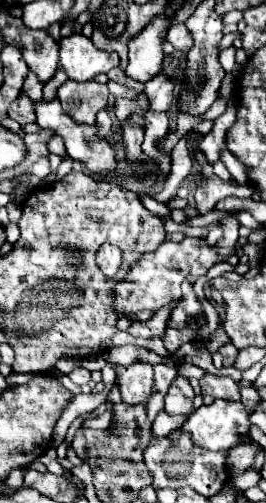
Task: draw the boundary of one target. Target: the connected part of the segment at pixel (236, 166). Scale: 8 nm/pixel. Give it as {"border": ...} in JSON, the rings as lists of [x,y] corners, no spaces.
{"border":[[[227,145],[221,147],[221,157],[219,157],[219,159],[225,163],[225,167],[229,169],[231,177],[233,177],[239,185],[245,185],[245,183],[247,183],[247,167],[227,149]]]}

